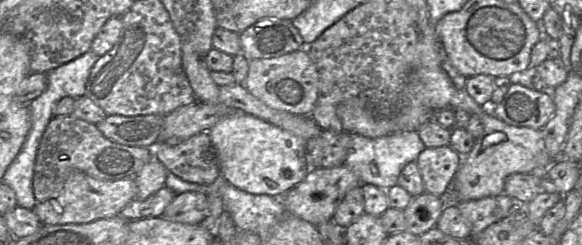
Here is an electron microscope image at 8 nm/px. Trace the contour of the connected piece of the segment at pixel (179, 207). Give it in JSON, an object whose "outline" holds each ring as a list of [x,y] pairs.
{"outline":[[[188,191],[176,194],[162,217],[178,223],[200,224],[207,216],[208,206],[207,195]]]}

